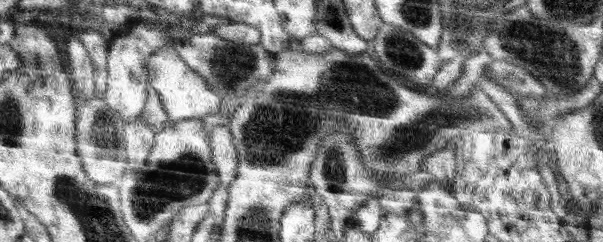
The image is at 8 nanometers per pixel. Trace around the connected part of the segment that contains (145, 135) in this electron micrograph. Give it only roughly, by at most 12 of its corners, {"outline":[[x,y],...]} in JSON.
{"outline":[[139,118],[127,124],[128,166],[142,170],[155,132]]}

